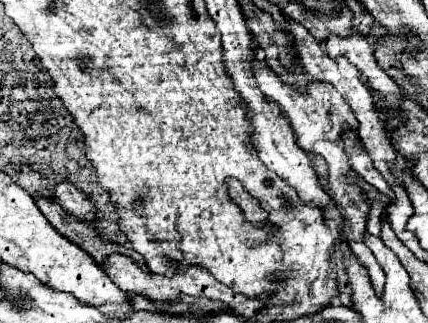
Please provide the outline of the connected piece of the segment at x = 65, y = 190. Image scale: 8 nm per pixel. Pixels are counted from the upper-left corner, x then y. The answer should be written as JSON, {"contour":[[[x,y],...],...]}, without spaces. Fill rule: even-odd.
{"contour":[[[58,183],[54,187],[54,201],[60,203],[70,215],[74,215],[80,221],[92,221],[94,219],[94,205],[90,203],[90,197],[86,197],[86,193],[82,193],[78,187],[70,185],[70,183]]]}

